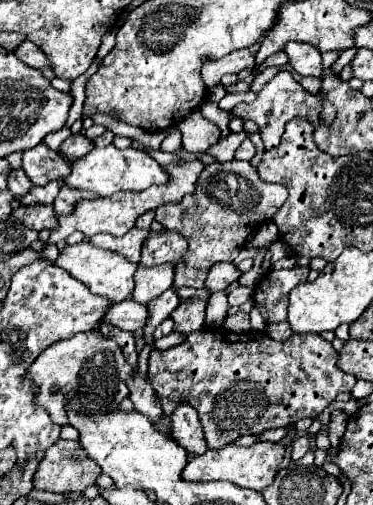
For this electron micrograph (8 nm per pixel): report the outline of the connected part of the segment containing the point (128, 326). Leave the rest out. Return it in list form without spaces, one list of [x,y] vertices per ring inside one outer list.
[[[124,300],[124,302],[118,302],[118,304],[110,306],[106,310],[106,314],[102,316],[102,320],[98,322],[98,326],[104,322],[104,324],[116,326],[120,330],[130,330],[132,332],[136,328],[144,328],[146,316],[148,316],[146,306],[142,306],[134,300]]]

